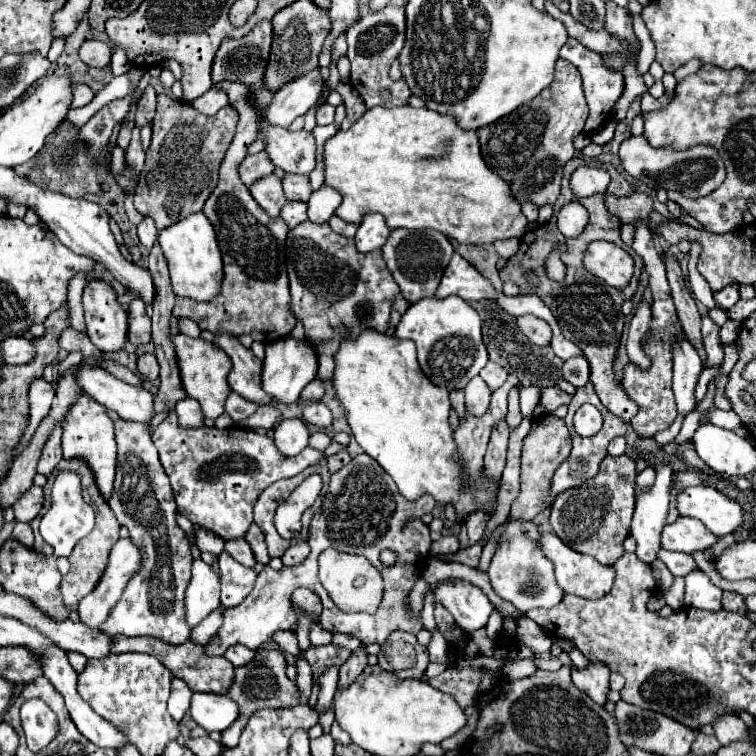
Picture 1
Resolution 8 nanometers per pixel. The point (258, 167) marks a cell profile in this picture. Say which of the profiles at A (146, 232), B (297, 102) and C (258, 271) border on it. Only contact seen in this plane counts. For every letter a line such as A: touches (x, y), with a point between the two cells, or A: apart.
A: apart
B: apart
C: touches (239, 174)

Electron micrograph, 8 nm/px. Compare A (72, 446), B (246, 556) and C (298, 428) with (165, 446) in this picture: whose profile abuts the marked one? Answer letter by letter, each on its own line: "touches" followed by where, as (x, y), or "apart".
A: apart
B: touches (234, 538)
C: touches (286, 455)

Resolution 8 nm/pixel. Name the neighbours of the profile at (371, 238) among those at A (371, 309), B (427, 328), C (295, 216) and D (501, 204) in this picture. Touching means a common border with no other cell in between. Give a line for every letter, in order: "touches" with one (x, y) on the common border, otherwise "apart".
A: touches (360, 251)
B: apart
C: apart
D: touches (382, 216)

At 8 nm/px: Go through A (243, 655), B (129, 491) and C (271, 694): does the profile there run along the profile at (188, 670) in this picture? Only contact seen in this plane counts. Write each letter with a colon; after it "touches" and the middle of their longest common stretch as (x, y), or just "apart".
A: touches (230, 661)
B: touches (153, 637)
C: touches (233, 681)

